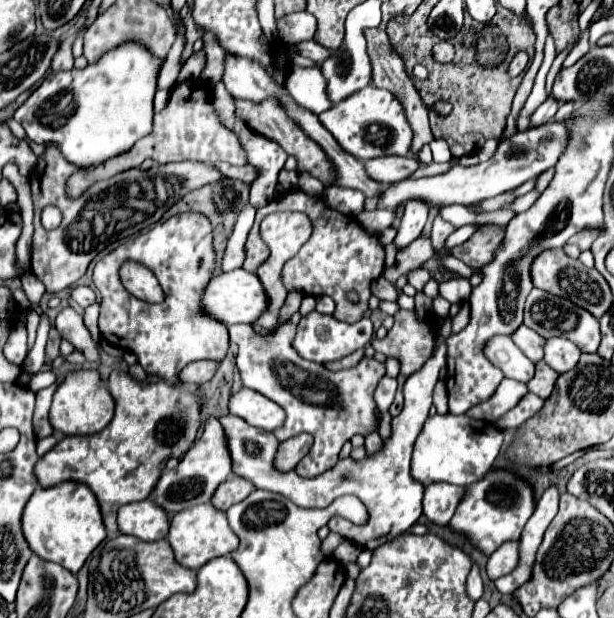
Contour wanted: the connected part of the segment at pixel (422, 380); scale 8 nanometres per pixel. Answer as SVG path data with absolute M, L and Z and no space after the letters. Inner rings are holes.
M446 341L438 345L434 355L420 367L420 371L414 371L406 383L404 383L404 409L398 417L392 419L392 437L386 441L384 449L376 453L374 457L364 457L362 461L352 461L340 459L332 469L326 473L314 477L314 479L304 479L296 475L296 471L280 473L274 469L274 455L278 449L278 441L270 431L262 431L258 427L248 425L244 419L238 419L234 415L222 415L218 421L226 429L226 441L230 447L230 457L232 457L232 471L238 477L250 479L256 489L266 489L280 493L288 499L292 499L300 507L328 507L336 497L340 495L356 495L368 509L370 519L364 525L354 525L352 521L344 517L332 517L328 521L330 531L340 533L348 541L364 547L364 549L376 549L386 537L386 541L394 539L396 535L404 533L408 527L412 527L418 517L422 515L422 495L424 487L412 479L410 475L410 457L412 457L412 447L414 439L418 437L418 431L422 431L422 423L428 417L428 411L432 407L432 395L434 387L438 381L440 369L446 365Z

